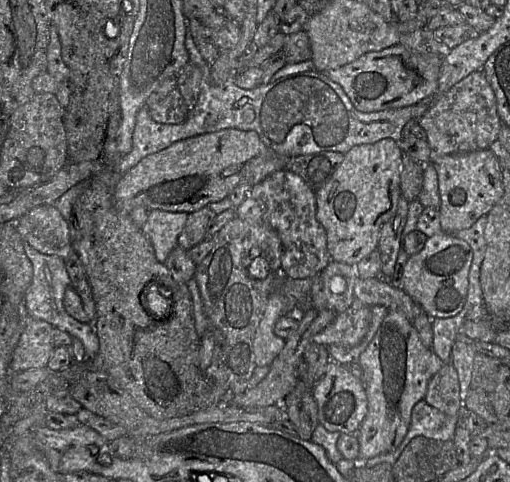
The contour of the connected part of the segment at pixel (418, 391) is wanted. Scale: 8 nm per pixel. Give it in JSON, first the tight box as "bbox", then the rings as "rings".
{"bbox":[357,309,445,462],"rings":[[[388,309],[358,363],[363,371],[361,380],[368,400],[367,414],[357,432],[359,461],[364,462],[393,451],[401,444],[409,429],[413,407],[424,399],[429,380],[445,362],[423,345],[412,320],[401,311]]]}

